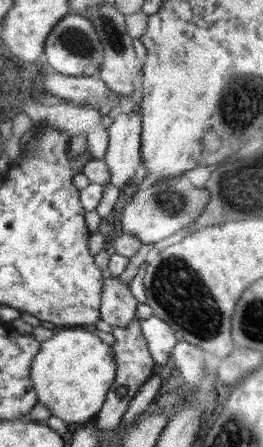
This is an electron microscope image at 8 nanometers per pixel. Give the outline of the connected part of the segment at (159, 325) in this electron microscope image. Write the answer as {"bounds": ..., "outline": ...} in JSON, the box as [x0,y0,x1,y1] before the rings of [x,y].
{"bounds":[139,314,177,366],"outline":[[[154,314],[139,322],[152,359],[159,366],[167,364],[171,360],[172,350],[177,344],[177,338],[171,327]]]}

